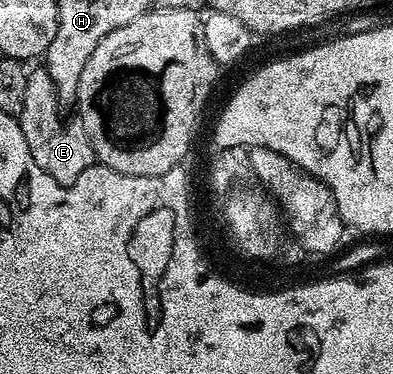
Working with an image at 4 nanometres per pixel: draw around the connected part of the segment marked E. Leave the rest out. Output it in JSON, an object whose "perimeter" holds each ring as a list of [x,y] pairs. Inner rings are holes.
{"perimeter":[[[39,66],[39,69],[36,72],[32,71],[27,78],[25,102],[21,102],[21,110],[17,117],[21,126],[21,134],[25,134],[25,143],[29,146],[29,154],[33,154],[33,162],[37,162],[37,166],[41,166],[41,170],[45,170],[49,178],[57,178],[57,182],[62,184],[71,184],[77,178],[77,174],[85,174],[85,170],[89,170],[89,166],[93,166],[97,161],[93,146],[87,135],[83,133],[82,127],[66,128],[59,109],[61,109],[61,103],[59,95],[55,93],[53,78],[49,78],[46,67]]]}

